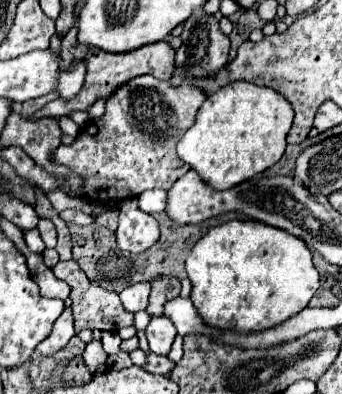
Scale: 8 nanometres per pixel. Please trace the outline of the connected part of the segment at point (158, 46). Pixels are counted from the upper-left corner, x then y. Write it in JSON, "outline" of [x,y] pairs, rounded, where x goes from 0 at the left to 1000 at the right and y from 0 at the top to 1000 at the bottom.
{"outline":[[[456,107],[456,112],[433,112],[415,117],[409,127],[374,132],[374,137],[310,137],[298,127],[263,122],[257,137],[246,137],[246,157],[251,157],[251,198],[246,198],[246,218],[234,228],[234,239],[199,259],[193,249],[164,249],[158,259],[135,264],[123,279],[99,284],[99,299],[181,299],[181,294],[205,294],[222,279],[263,279],[263,269],[281,254],[310,254],[316,244],[327,244],[327,234],[339,234],[351,218],[363,218],[363,208],[415,193],[415,188],[444,188],[450,198],[468,203],[491,203],[509,183],[509,127],[491,107]]]}

